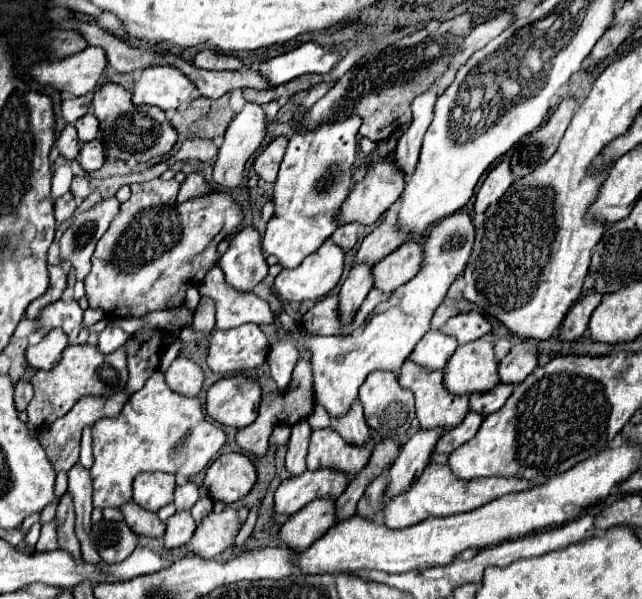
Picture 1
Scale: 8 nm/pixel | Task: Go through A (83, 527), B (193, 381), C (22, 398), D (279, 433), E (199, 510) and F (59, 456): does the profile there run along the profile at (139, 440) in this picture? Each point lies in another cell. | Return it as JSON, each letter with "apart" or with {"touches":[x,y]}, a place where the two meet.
{"A":{"touches":[93,487]},"B":{"touches":[176,391]},"C":"apart","D":"apart","E":"apart","F":{"touches":[114,415]}}

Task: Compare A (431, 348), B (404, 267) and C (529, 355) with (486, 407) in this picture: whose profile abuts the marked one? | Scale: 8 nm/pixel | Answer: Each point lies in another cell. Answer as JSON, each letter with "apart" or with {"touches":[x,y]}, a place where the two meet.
{"A":"apart","B":"apart","C":{"touches":[508,384]}}

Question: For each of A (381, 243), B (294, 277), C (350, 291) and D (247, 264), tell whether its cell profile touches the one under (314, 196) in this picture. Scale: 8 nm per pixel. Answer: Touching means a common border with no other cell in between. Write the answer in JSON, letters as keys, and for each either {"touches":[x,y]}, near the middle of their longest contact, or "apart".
{"A":"apart","B":{"touches":[306,255]},"C":"apart","D":{"touches":[262,248]}}

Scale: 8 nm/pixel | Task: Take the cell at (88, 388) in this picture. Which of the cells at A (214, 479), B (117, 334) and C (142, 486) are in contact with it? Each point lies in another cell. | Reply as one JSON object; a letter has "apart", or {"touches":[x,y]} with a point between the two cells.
{"A":"apart","B":{"touches":[107,353]},"C":"apart"}

